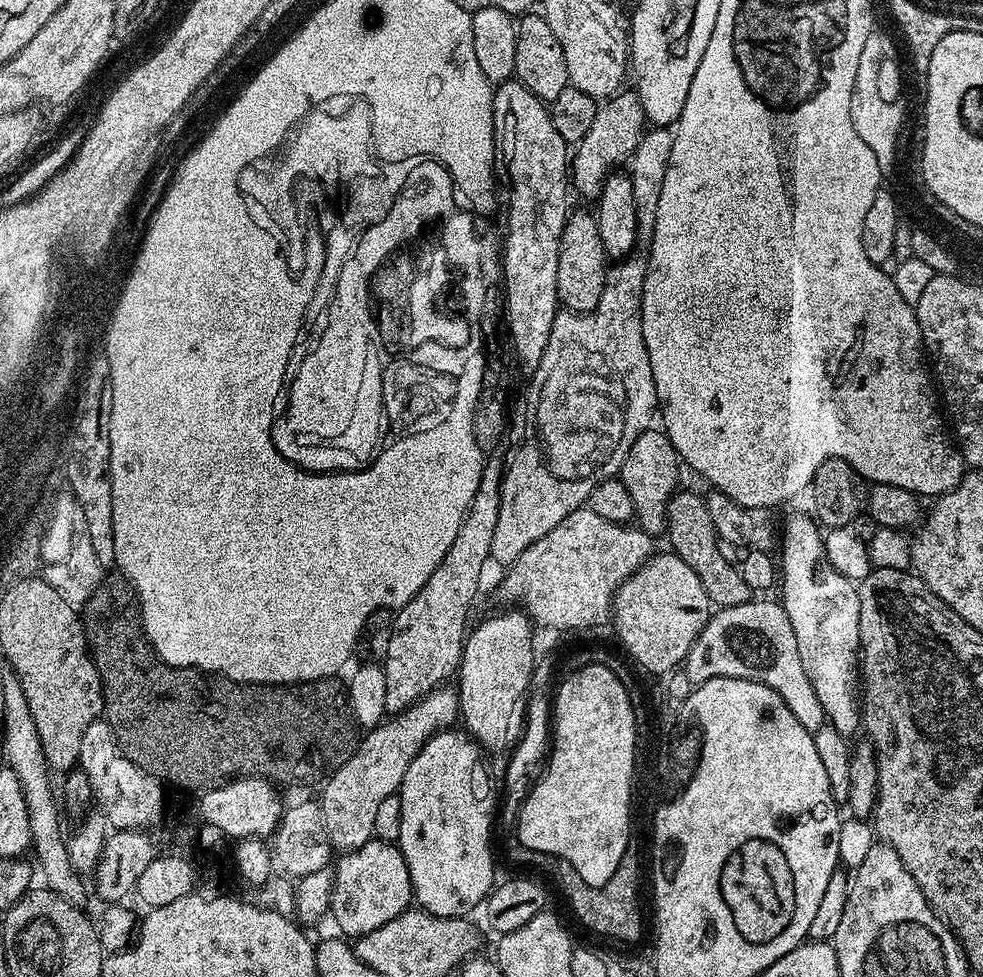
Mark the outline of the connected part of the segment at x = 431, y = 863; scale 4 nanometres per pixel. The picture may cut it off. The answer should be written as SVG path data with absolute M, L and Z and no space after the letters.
M456 731L439 732L438 735L428 739L426 746L422 746L422 750L414 758L414 762L410 762L410 770L406 770L398 793L402 802L402 834L398 841L398 847L402 858L406 858L406 870L410 870L412 894L415 903L423 911L435 916L464 916L471 908L479 909L487 901L488 894L494 887L494 879L492 880L492 811L494 813L497 811L498 794L496 798L496 792L492 789L492 780L488 777L488 768L484 765L485 753L477 747L467 731Z

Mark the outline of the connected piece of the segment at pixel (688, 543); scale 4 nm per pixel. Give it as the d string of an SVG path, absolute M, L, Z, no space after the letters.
M677 490L669 496L666 540L672 543L669 544L671 551L675 552L678 558L682 558L682 562L686 562L686 566L690 566L694 574L698 574L710 602L717 609L742 606L754 599L754 593L750 590L750 586L746 586L739 567L733 561L731 564L720 553L721 545L718 543L713 519L710 518L705 497L701 493Z

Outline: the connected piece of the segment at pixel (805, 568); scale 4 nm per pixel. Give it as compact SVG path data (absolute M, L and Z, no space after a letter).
M811 515L808 516L792 516L784 524L784 545L780 548L780 556L778 552L778 592L784 595L782 603L786 618L790 618L790 626L794 626L794 638L798 638L798 654L802 658L802 666L806 666L806 678L810 678L810 686L814 686L818 702L822 702L825 721L832 724L838 734L852 738L862 728L862 685L858 671L860 593L853 581L838 574L838 570L828 567L824 559L821 529L817 521Z

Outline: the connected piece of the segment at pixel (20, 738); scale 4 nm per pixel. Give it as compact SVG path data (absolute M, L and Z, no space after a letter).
M5 671L4 676L4 754L7 765L12 768L19 778L23 788L24 801L27 806L28 821L31 830L32 852L36 854L38 870L44 876L45 887L65 899L70 906L87 909L88 892L84 886L85 880L81 873L76 871L69 858L67 841L62 838L60 826L60 811L57 799L54 800L50 784L50 769L42 750L42 742L38 738L38 730L34 726L34 714L30 714L30 702L18 682L15 672Z

